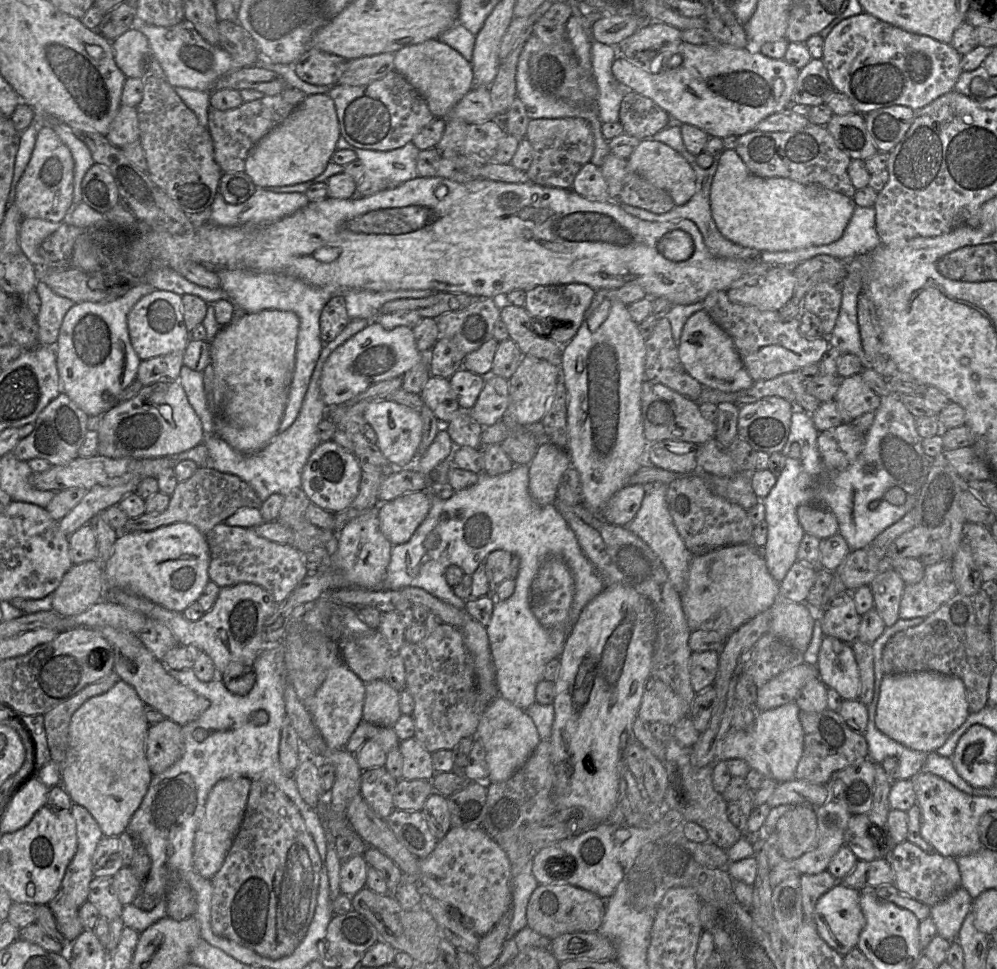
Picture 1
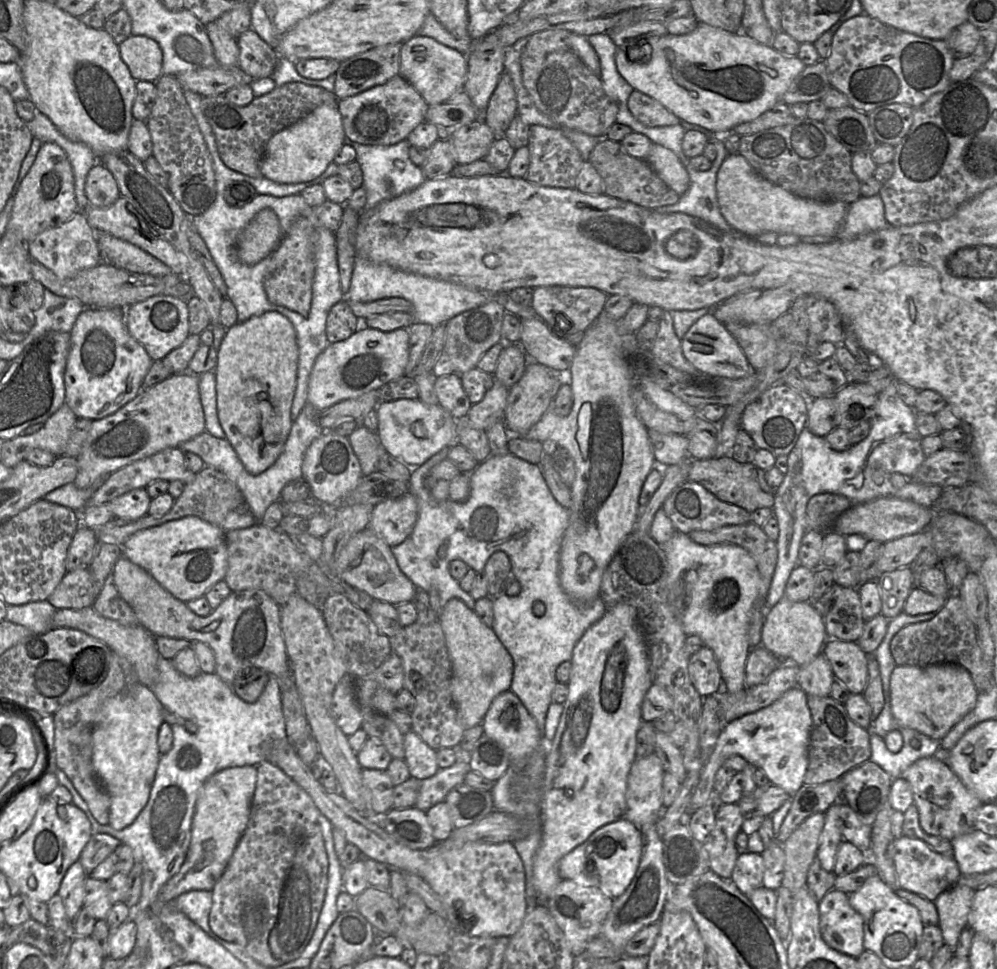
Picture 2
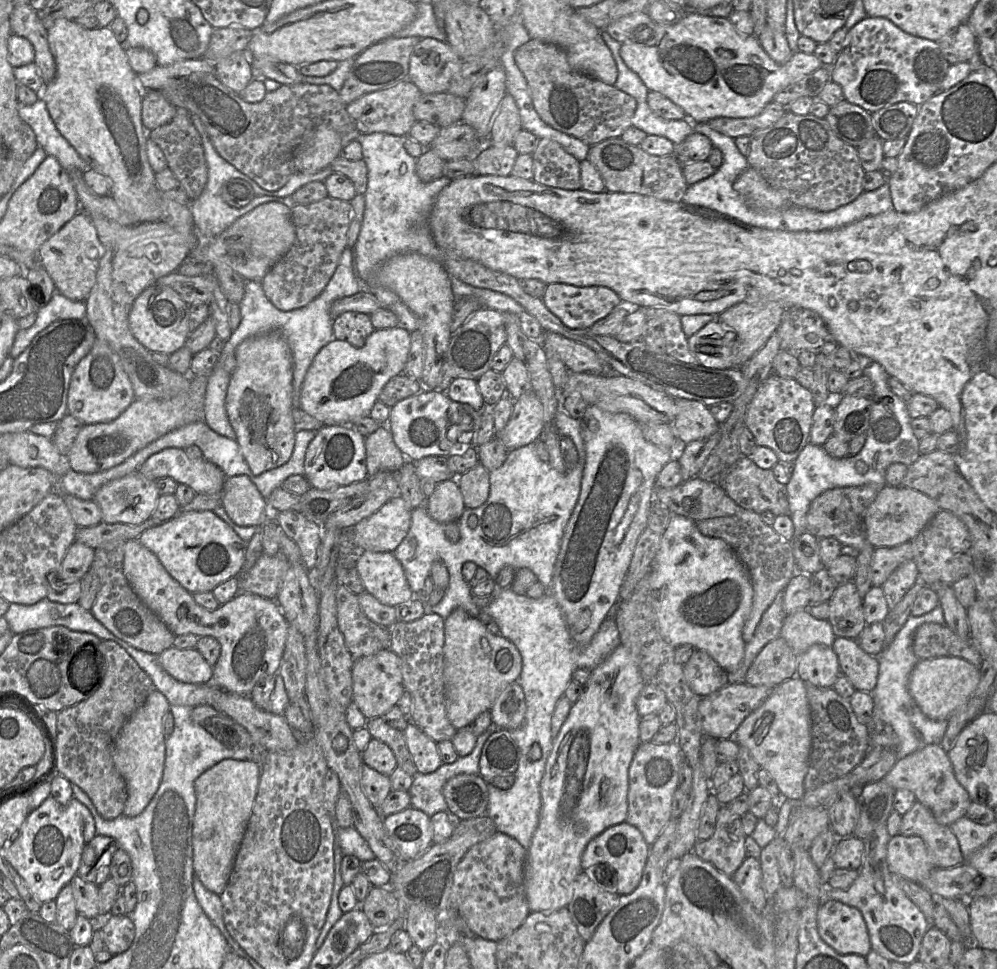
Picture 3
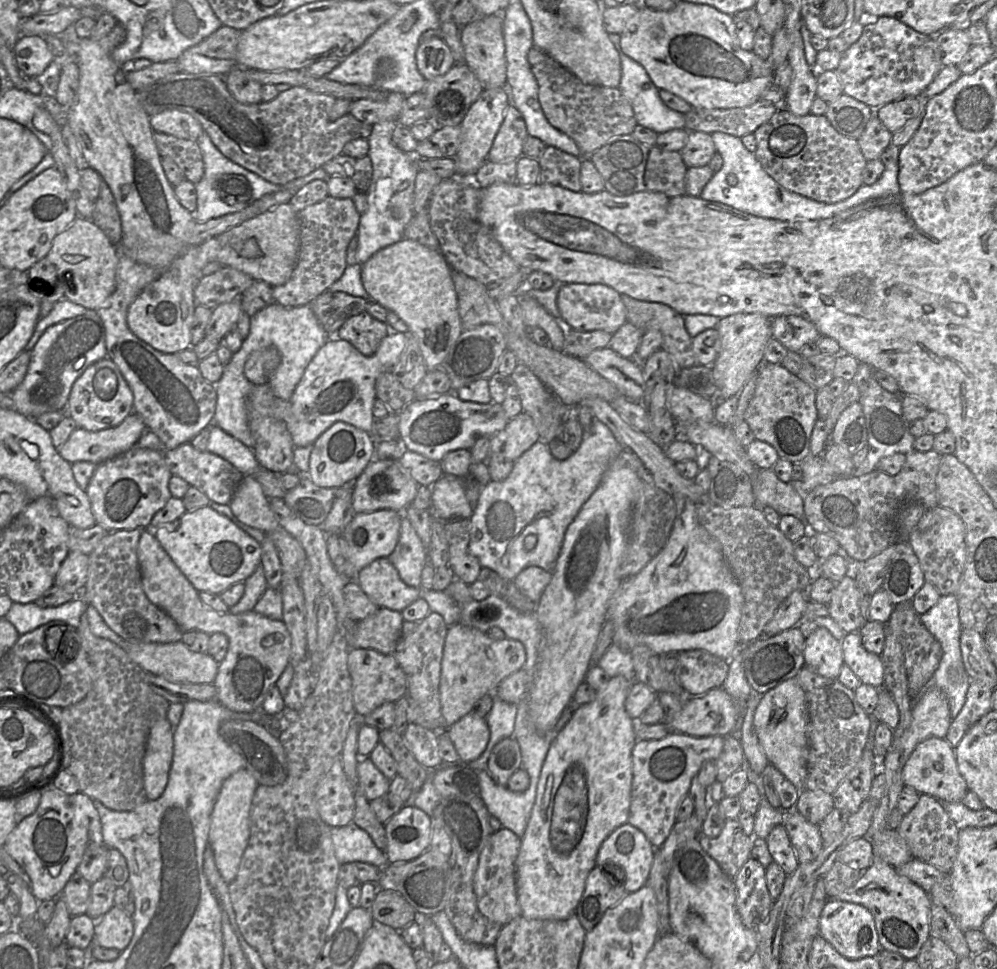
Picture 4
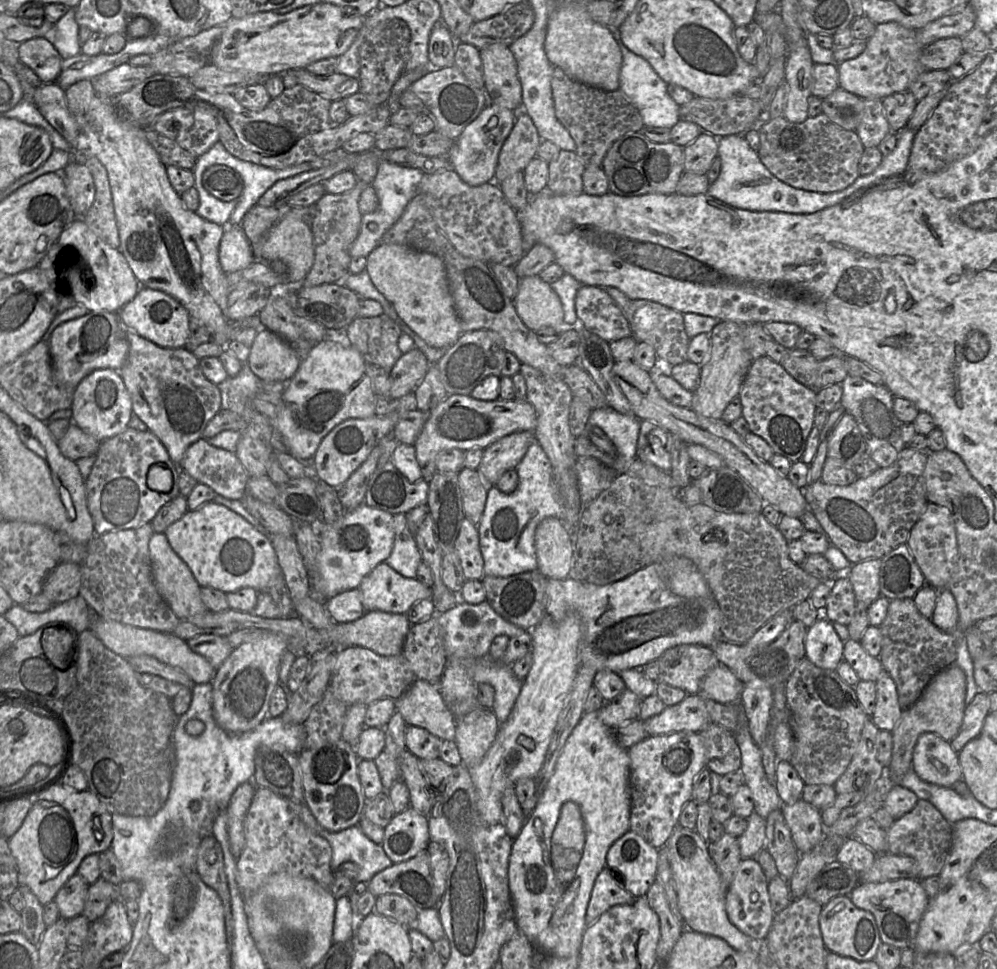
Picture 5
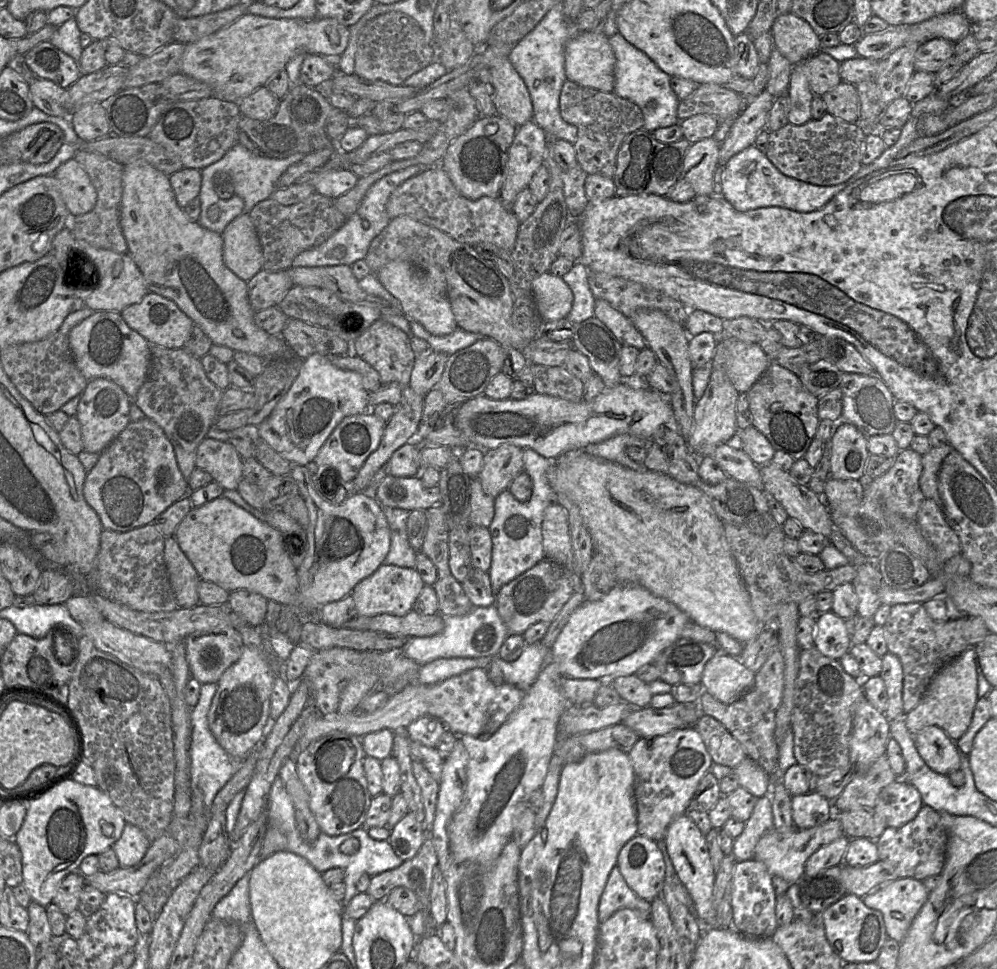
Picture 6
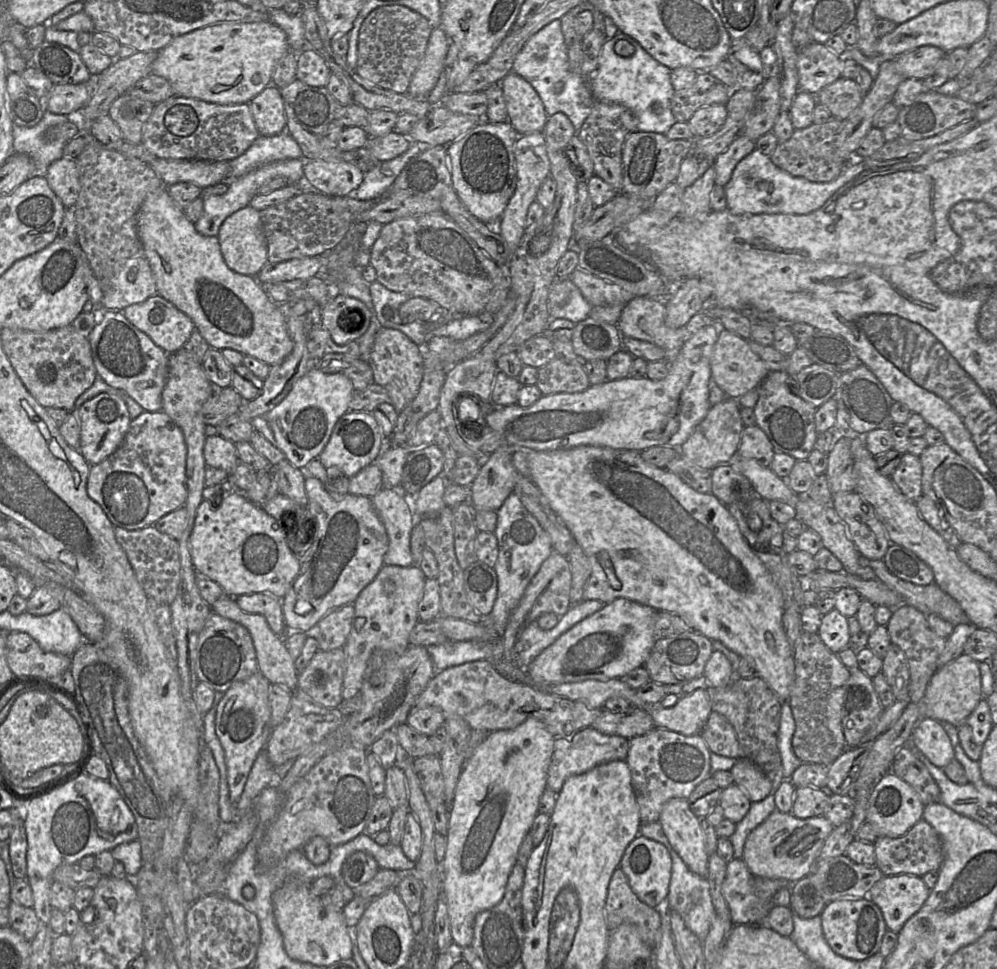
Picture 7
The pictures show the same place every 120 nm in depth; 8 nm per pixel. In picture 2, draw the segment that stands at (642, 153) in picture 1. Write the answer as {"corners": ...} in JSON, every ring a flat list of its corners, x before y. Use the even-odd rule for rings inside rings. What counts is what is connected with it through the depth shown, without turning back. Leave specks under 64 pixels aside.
{"corners":[[653,143,645,160,678,195,682,196,688,190,690,186,689,173,672,150]]}

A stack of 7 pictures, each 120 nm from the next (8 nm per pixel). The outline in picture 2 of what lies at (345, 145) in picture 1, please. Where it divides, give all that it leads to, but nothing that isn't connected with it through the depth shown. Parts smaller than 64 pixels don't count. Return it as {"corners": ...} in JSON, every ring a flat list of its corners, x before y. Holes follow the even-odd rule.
{"corners":[[345,139,344,144,356,151,356,161,363,173,363,186,366,190,367,202,365,210,370,210,383,201,394,199,419,187,427,178,422,168,409,158,410,143,403,140,394,145,363,145]]}

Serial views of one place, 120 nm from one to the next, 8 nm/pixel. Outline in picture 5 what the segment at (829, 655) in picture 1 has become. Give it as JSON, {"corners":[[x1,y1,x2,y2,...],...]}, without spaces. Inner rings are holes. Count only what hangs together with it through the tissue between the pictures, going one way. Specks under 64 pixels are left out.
{"corners":[[851,638,844,644,843,658,852,666,860,680,876,682,884,671,880,659,868,654,860,641]]}

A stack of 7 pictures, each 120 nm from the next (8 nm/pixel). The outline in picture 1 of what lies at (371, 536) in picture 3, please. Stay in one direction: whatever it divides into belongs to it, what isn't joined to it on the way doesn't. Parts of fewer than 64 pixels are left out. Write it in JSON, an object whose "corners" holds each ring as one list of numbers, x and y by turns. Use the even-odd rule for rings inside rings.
{"corners":[[426,490,380,503,378,518,382,533,393,546,407,543,426,519,432,502,433,492]]}

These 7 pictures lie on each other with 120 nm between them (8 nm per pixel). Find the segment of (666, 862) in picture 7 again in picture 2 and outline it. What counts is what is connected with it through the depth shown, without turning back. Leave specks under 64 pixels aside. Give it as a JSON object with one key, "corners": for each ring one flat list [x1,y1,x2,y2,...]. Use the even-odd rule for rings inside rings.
{"corners":[[624,818,597,829,559,863,561,879,573,880,581,886,596,887,615,900,630,885,639,866,642,839,638,828]]}

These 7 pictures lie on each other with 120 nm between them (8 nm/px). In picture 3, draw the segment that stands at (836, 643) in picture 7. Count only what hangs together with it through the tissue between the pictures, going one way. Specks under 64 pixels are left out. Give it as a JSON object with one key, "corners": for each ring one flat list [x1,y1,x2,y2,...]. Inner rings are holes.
{"corners":[[815,644,798,656,795,676,805,683,832,688,839,673,838,657,830,646]]}

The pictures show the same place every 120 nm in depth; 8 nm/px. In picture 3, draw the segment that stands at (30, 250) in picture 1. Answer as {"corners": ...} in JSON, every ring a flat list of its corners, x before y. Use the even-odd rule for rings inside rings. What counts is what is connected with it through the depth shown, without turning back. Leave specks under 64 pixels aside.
{"corners":[[80,210,47,239,37,253,40,265,46,269,57,291,71,300,85,301,95,284,99,263,104,255,104,247,89,214]]}

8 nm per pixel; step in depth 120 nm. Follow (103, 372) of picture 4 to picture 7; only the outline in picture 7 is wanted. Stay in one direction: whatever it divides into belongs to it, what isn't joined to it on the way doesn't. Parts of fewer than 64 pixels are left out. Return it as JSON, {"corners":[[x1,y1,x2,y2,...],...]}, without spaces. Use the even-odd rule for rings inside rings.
{"corners":[[100,393,84,402,77,410,80,421,79,452,90,465,96,465,110,456,125,438,132,421,126,403,115,394]]}

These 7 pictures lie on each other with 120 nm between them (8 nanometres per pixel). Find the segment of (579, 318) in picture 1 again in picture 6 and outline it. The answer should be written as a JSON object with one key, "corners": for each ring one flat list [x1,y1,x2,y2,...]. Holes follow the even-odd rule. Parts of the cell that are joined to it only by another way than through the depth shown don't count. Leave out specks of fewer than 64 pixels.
{"corners":[[596,299,594,316,610,329,622,345,635,347,639,351,647,347,645,339,631,319,613,308,606,300]]}

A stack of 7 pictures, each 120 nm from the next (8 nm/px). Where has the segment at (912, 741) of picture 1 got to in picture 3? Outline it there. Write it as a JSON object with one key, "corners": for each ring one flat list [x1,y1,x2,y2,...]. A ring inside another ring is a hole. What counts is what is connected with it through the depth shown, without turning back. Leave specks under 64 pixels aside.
{"corners":[[938,657,919,661,910,674,908,690,922,713,932,720,948,720,975,692,979,669,958,657]]}

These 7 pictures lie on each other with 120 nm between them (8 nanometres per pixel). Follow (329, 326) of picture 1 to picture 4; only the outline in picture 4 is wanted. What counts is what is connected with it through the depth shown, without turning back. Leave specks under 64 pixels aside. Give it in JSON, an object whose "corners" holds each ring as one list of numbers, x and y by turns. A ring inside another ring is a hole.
{"corners":[[362,312,347,319,335,337,348,341,363,355,371,356,390,332,386,322,376,320,368,312]]}

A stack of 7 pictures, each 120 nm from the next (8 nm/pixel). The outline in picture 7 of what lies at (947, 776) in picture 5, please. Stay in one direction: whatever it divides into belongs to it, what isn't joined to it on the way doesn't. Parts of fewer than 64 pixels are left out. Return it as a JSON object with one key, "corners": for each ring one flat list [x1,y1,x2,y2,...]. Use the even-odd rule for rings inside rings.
{"corners":[[924,717,914,728,910,742,935,766,943,769,953,759,955,751,942,723]]}

